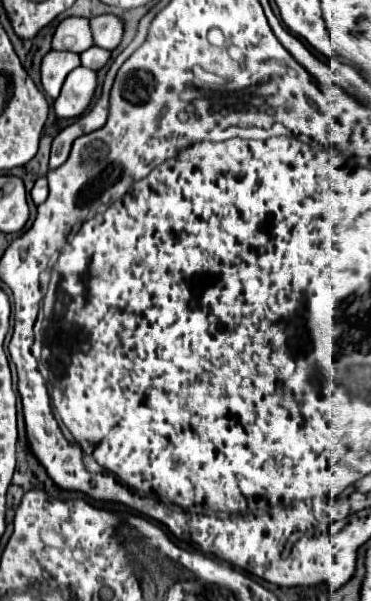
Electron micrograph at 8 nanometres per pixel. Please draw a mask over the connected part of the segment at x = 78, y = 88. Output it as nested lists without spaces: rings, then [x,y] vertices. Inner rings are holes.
[[[87,67],[73,69],[63,83],[61,95],[53,103],[55,115],[63,117],[63,119],[79,117],[89,107],[95,87],[97,87],[95,71],[89,71]]]

